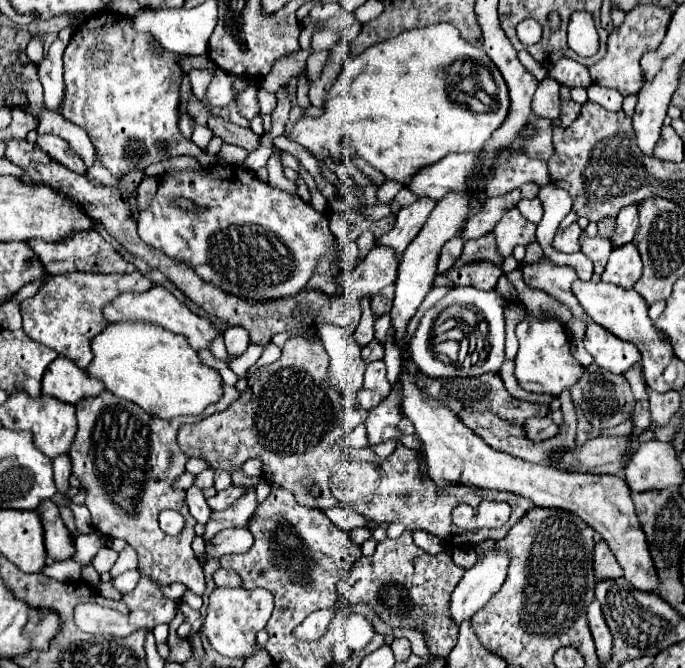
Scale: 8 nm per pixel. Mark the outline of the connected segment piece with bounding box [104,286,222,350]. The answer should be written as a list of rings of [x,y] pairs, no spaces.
[[[154,286],[148,292],[142,294],[120,294],[116,300],[112,300],[110,304],[104,306],[104,316],[108,322],[150,322],[150,324],[158,324],[170,332],[178,332],[182,336],[188,338],[190,346],[194,350],[208,350],[212,346],[212,342],[222,334],[222,330],[218,330],[208,318],[202,318],[198,314],[194,314],[186,304],[182,304],[178,298],[174,298],[164,286]]]

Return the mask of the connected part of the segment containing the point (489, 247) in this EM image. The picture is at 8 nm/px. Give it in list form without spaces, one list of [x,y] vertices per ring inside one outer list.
[[[492,232],[476,238],[476,240],[466,240],[462,256],[464,260],[492,260],[494,264],[502,266],[504,258],[500,256],[498,248],[496,248],[496,236]]]

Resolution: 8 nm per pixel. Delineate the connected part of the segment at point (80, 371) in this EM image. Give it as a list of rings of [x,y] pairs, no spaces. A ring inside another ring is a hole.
[[[58,356],[44,374],[42,394],[60,398],[62,402],[76,404],[78,400],[92,398],[104,390],[100,378],[90,376],[84,368],[78,368],[74,360]]]

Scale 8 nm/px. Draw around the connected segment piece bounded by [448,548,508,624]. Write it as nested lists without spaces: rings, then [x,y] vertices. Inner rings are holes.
[[[492,548],[482,560],[466,570],[464,578],[458,582],[450,596],[448,614],[454,624],[462,624],[482,610],[496,592],[500,592],[508,568],[508,554],[496,552]]]

